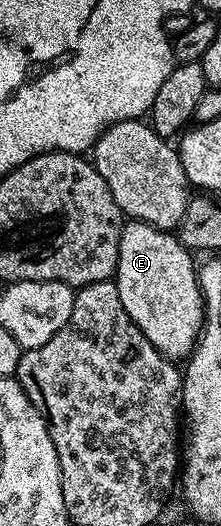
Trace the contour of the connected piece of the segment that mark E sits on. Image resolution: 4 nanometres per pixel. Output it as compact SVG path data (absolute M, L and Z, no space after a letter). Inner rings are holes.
M125 222L120 234L118 265L114 276L118 297L122 297L122 309L126 309L126 313L130 313L130 321L142 329L146 341L150 341L158 353L173 361L187 360L204 329L204 298L196 276L198 263L192 259L195 259L193 252L182 246L173 232L159 231L149 223Z

